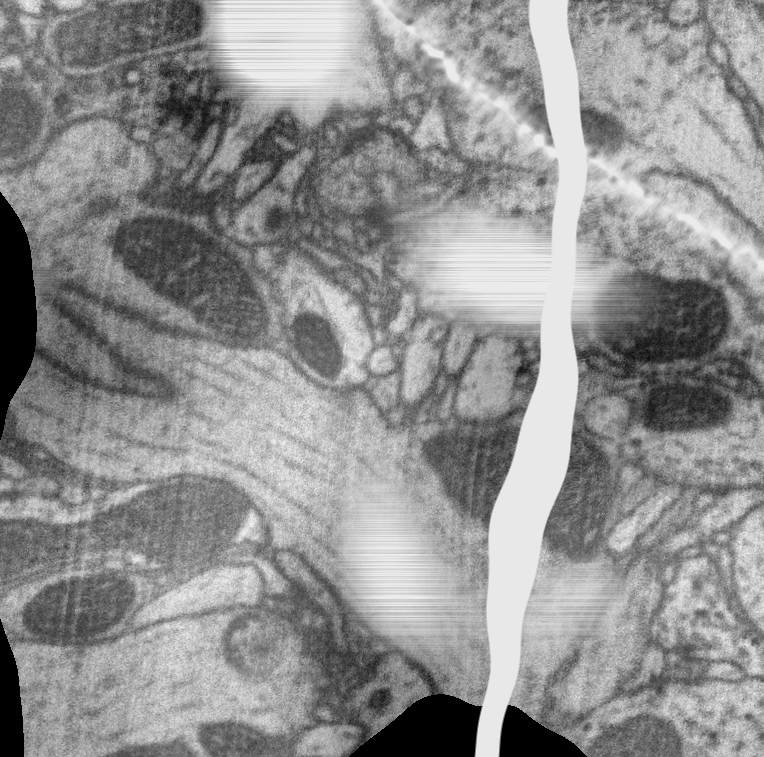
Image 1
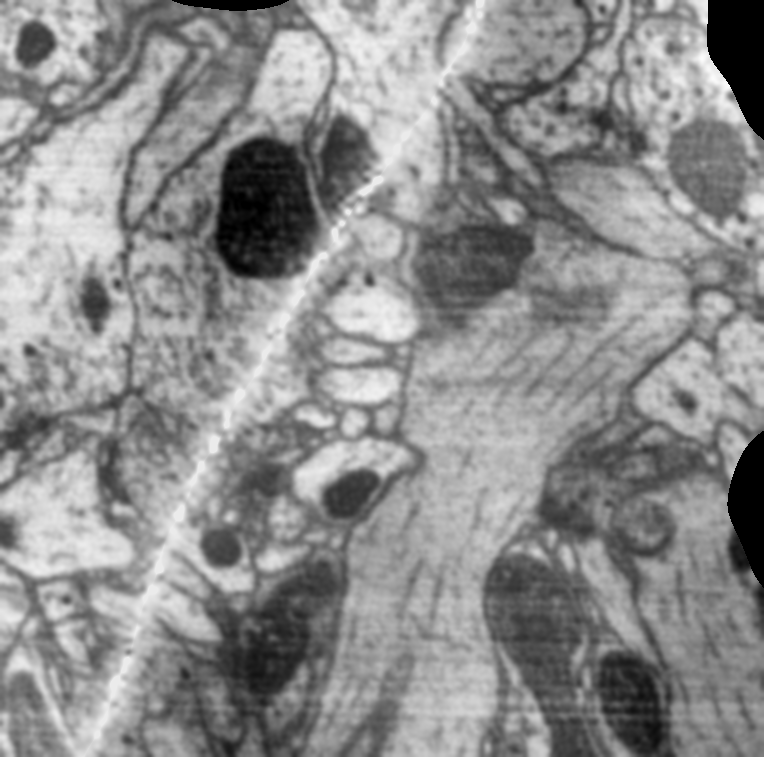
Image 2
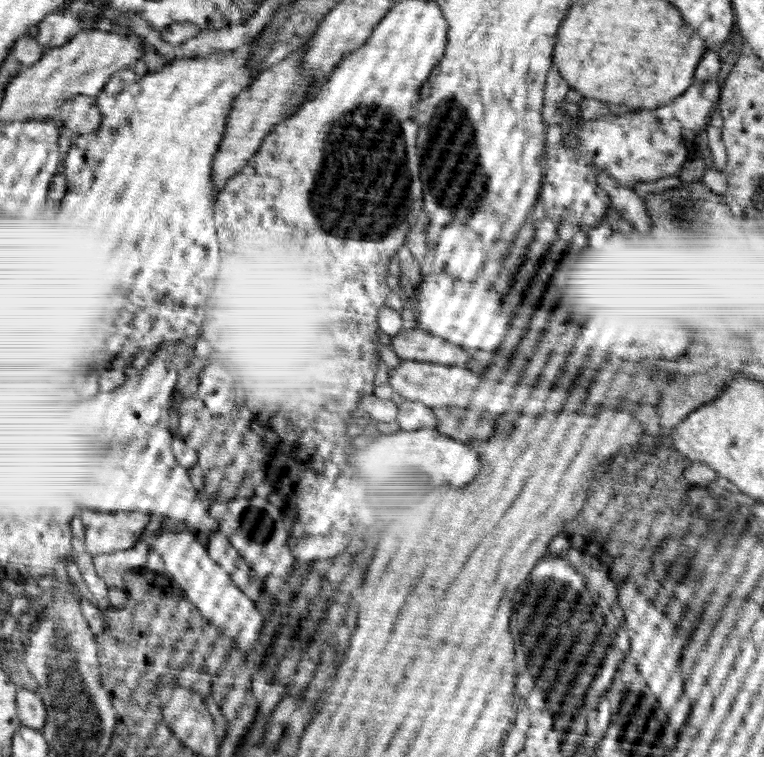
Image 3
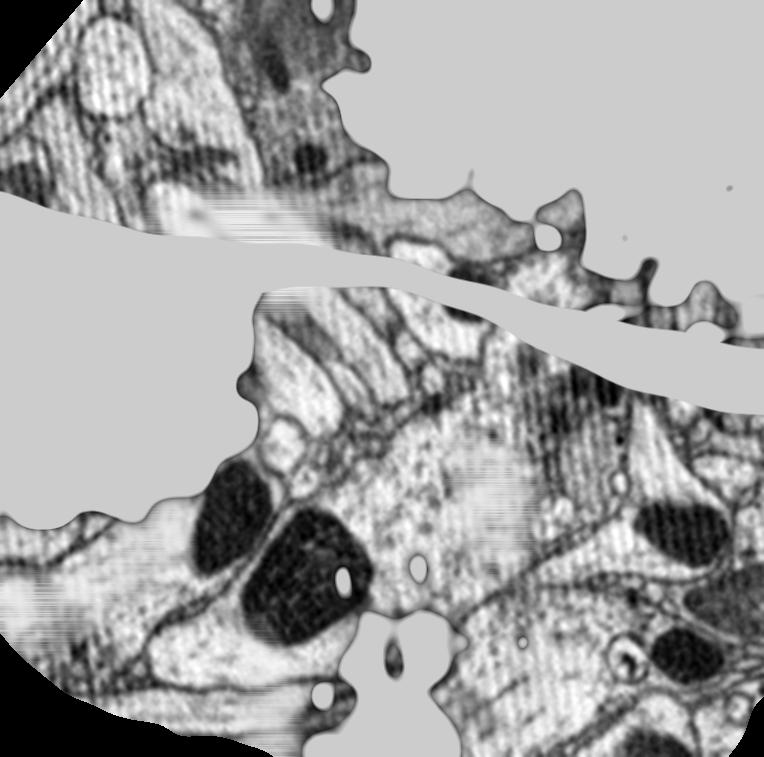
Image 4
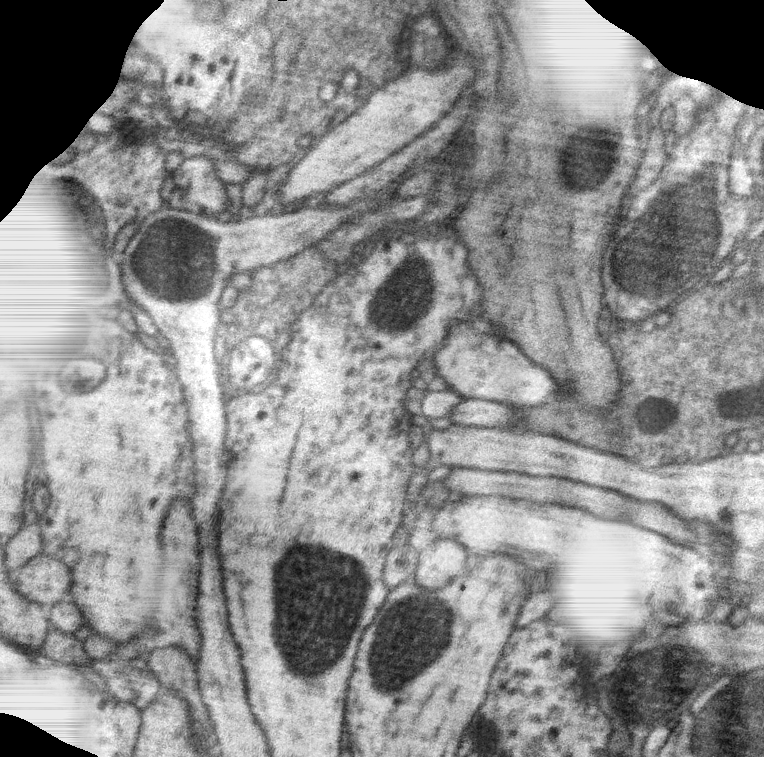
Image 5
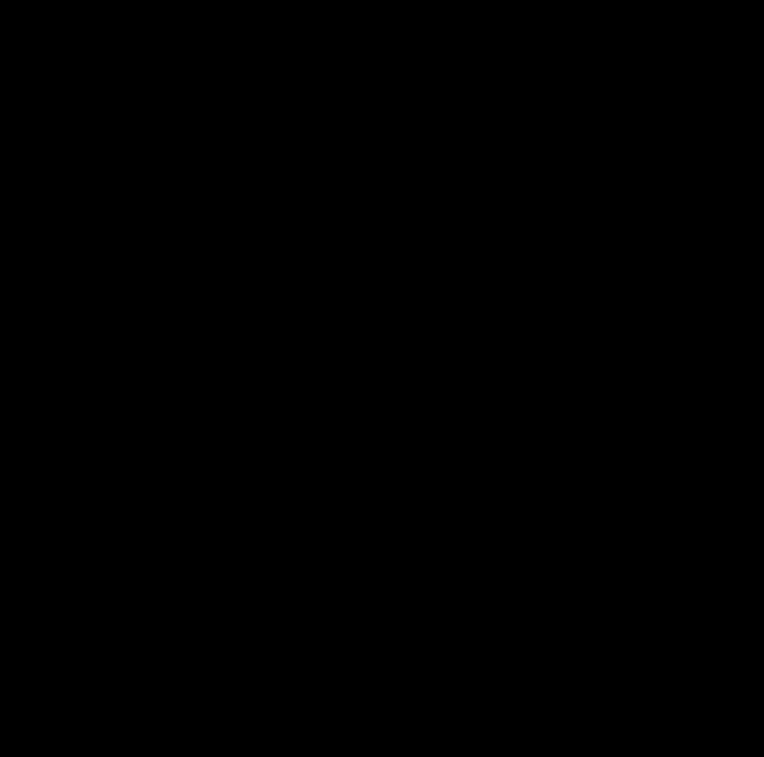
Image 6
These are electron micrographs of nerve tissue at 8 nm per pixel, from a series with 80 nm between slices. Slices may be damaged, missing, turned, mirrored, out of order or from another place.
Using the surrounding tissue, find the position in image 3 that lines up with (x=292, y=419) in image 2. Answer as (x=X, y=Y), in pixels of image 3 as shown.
(x=345, y=406)

